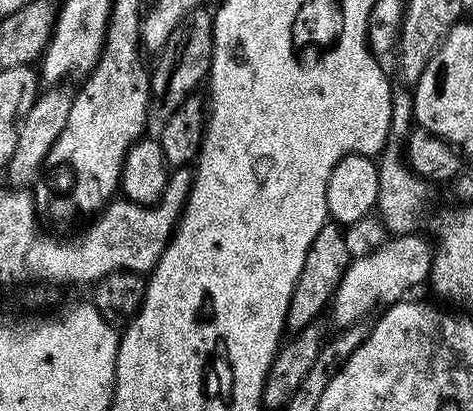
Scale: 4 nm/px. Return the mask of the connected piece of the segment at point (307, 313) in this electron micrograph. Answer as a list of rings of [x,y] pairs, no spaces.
[[[328,221],[313,236],[313,244],[309,244],[309,252],[305,252],[305,264],[301,268],[301,276],[291,297],[289,312],[287,313],[286,329],[292,335],[301,333],[309,324],[320,321],[319,313],[330,307],[331,299],[335,297],[337,288],[341,284],[341,276],[346,272],[351,263],[353,251],[347,243],[348,231],[338,222]]]

